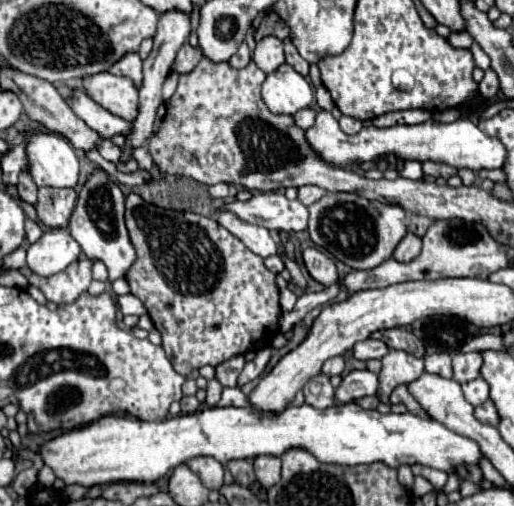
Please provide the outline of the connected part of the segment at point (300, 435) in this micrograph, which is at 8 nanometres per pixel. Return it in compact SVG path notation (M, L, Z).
M355 403L347 405L335 405L325 411L303 405L303 407L287 407L281 415L269 415L261 413L253 407L207 407L203 411L197 411L193 415L177 415L169 417L159 423L149 423L141 419L131 417L115 417L105 415L85 427L73 429L69 433L63 433L55 437L53 441L45 443L41 449L43 461L55 471L57 477L61 477L67 485L79 483L79 485L105 485L105 483L117 483L117 481L137 481L137 483L155 483L161 477L165 477L171 469L175 469L181 463L187 463L193 457L215 457L221 463L227 463L231 459L247 459L247 457L259 457L259 455L271 455L281 457L289 449L305 449L311 455L315 455L321 463L337 463L337 465L361 465L361 463L375 463L381 461L387 467L397 469L399 465L425 465L433 469L441 469L445 473L453 473L459 465L471 465L479 463L483 457L479 445L473 439L467 439L463 435L457 435L449 431L445 425L417 417L413 413L379 413L379 411L367 411Z

